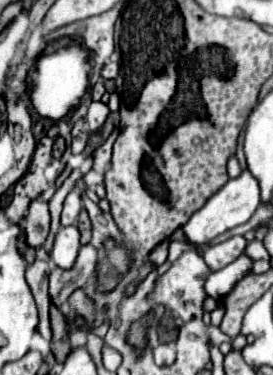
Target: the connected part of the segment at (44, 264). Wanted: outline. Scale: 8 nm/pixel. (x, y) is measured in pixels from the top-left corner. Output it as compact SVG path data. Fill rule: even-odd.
M36 258L28 270L26 270L26 282L32 290L32 296L36 300L38 306L38 314L40 314L40 324L38 324L38 332L50 340L52 338L52 330L50 330L50 316L48 316L48 308L50 308L50 296L48 296L48 274L50 274L50 266L48 260L40 260Z

